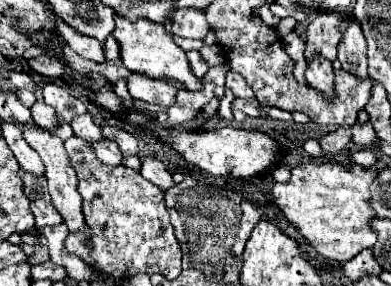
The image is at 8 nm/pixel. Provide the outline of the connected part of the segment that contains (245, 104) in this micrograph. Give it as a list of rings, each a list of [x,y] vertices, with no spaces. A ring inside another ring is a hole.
[[[234,99],[234,103],[232,103],[234,107],[238,107],[238,109],[242,109],[248,117],[268,117],[266,113],[262,113],[258,107],[260,107],[260,103],[256,101],[256,99]]]

